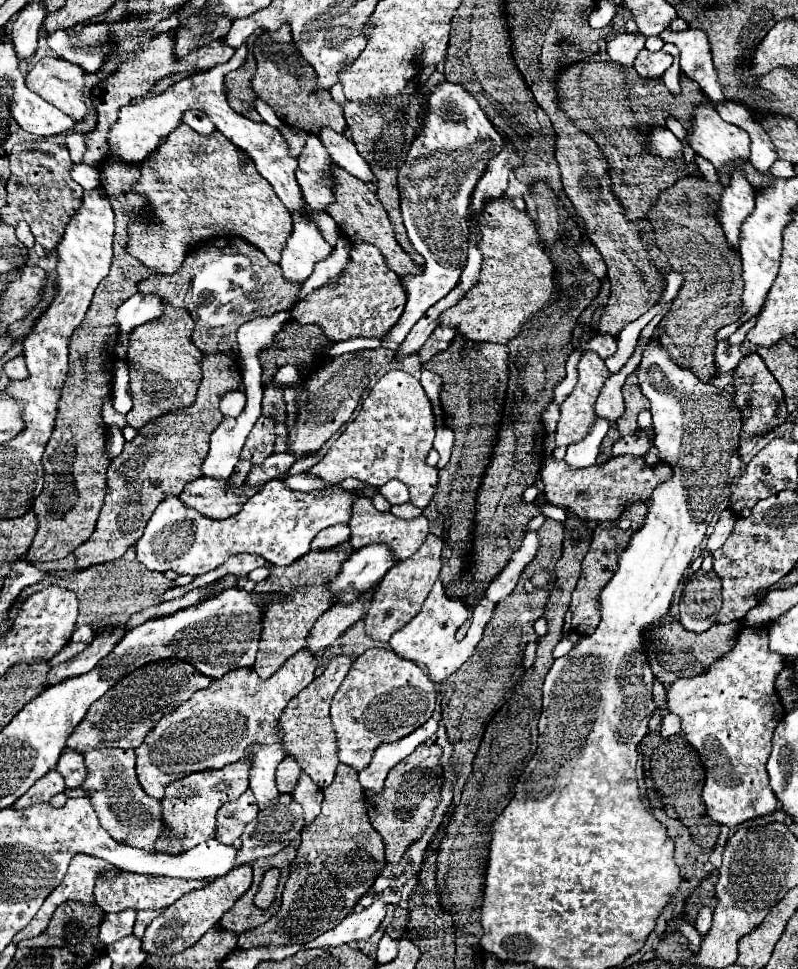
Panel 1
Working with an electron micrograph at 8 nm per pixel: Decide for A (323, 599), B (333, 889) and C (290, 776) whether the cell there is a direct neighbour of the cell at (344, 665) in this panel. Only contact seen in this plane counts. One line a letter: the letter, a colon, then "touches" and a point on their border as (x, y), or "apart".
A: apart
B: touches (333, 777)
C: touches (296, 761)

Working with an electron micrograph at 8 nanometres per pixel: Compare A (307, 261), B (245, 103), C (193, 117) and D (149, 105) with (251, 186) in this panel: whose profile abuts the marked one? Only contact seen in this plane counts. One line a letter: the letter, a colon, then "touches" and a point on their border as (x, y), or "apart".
A: touches (287, 237)
B: apart
C: touches (195, 131)
D: touches (269, 184)

